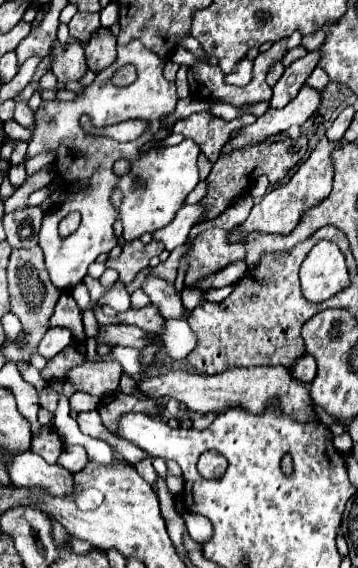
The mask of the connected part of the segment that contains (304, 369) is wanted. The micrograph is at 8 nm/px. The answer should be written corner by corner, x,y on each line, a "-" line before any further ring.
302,356
302,360
298,360
298,364
292,368
292,376
302,380
302,382
312,382
316,376
316,364
312,356

